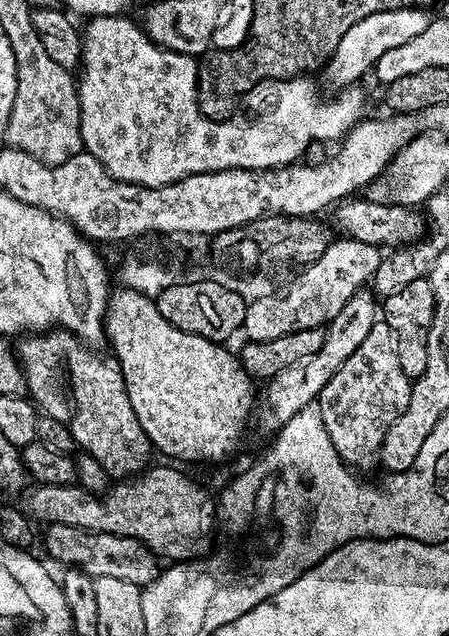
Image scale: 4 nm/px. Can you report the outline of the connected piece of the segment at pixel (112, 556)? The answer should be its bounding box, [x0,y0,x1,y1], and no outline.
[45,524,159,586]

